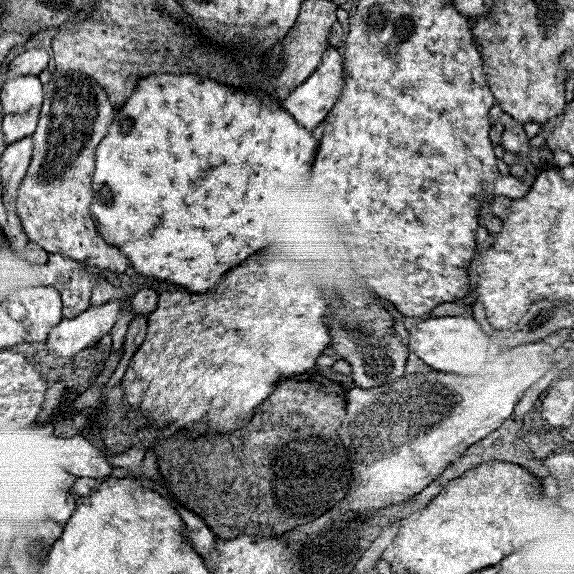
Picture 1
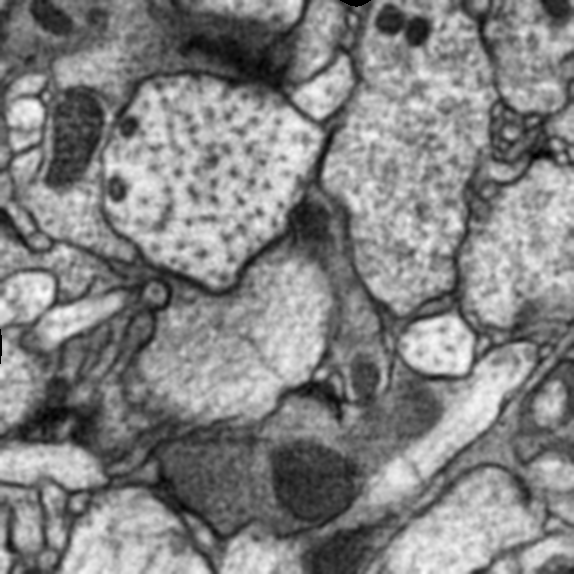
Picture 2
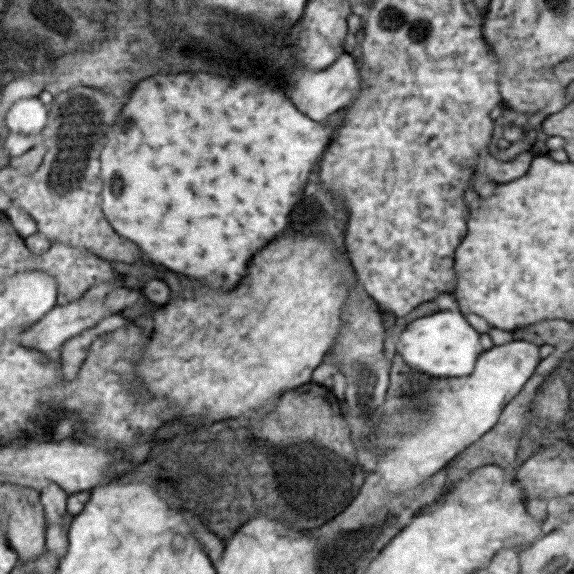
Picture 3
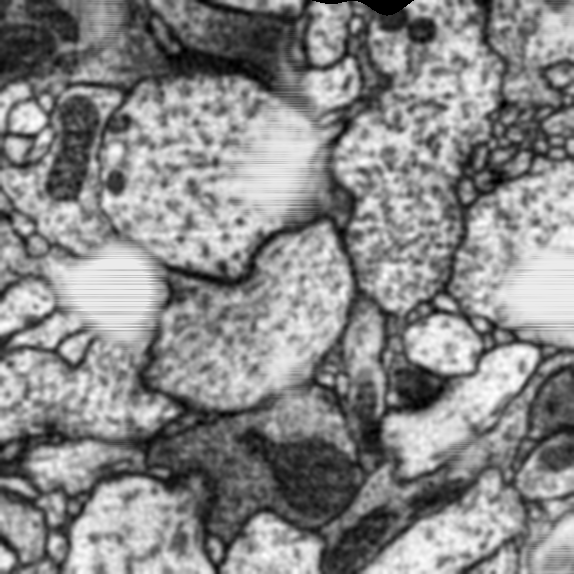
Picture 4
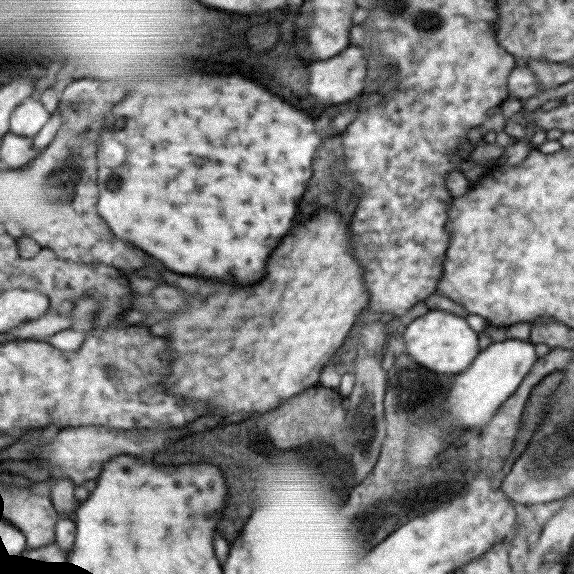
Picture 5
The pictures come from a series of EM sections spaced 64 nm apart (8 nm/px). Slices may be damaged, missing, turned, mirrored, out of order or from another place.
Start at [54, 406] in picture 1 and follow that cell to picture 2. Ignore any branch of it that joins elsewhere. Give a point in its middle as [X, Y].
[65, 321]

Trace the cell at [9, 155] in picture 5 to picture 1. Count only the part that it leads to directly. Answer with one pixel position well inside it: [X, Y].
[25, 126]

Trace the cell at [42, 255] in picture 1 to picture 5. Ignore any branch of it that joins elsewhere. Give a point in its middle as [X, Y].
[29, 248]

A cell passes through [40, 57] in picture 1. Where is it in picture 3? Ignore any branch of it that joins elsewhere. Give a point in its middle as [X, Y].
[26, 88]

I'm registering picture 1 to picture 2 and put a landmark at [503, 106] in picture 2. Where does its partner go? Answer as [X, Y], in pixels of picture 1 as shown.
[500, 111]

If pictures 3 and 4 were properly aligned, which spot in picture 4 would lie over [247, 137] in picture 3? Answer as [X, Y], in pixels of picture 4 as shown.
[247, 137]

